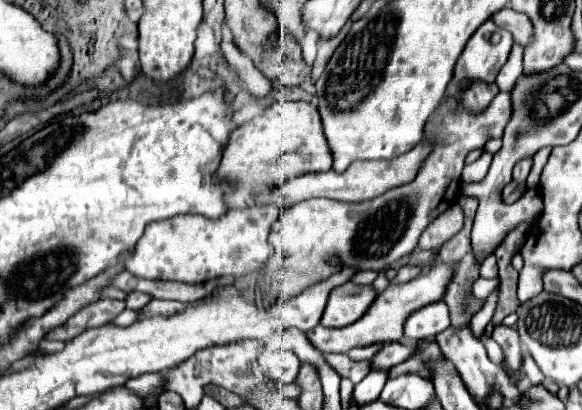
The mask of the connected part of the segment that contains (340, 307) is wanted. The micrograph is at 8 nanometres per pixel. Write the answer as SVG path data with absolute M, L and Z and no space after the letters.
M347 282L343 286L337 286L329 294L321 324L327 328L343 328L347 324L353 324L367 312L369 304L373 304L375 298L377 292L371 284L361 286L355 282Z

